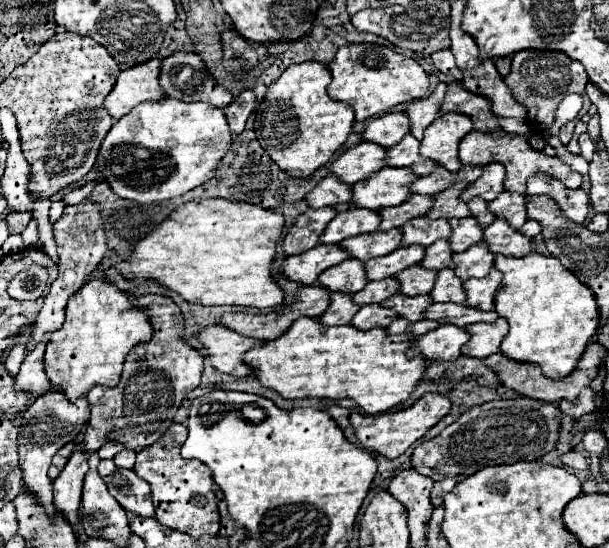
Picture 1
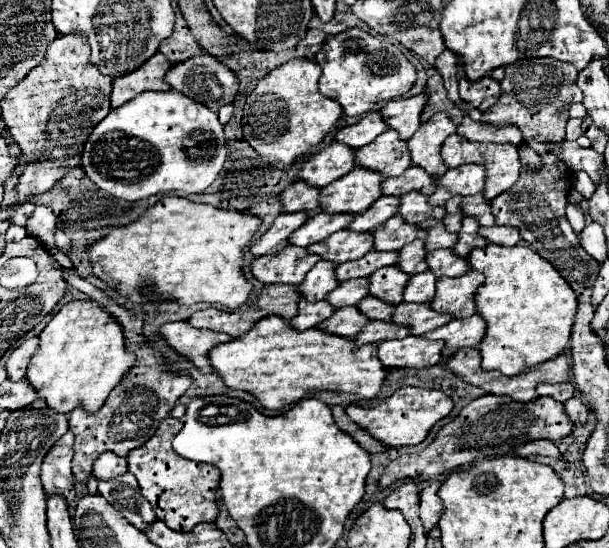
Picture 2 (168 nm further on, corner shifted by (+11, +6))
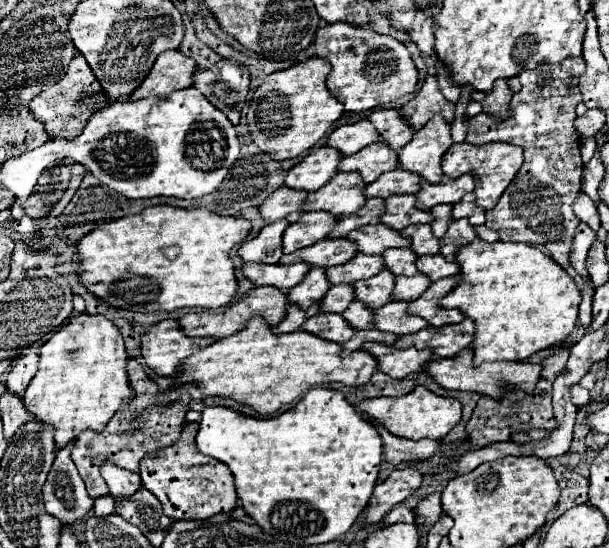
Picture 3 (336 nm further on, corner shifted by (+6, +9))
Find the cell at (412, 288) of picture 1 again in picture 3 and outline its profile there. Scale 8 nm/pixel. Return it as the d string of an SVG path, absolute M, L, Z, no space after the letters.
M381 270L373 278L353 284L355 300L363 302L371 310L375 310L377 306L385 306L385 302L391 302L393 284L395 284L395 276L389 274L389 270Z

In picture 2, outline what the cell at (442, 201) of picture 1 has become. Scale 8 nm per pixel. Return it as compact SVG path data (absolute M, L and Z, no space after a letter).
M412 191L402 195L400 199L400 215L408 221L408 223L422 223L428 217L436 217L442 219L446 215L444 207L434 207L428 203L428 197L420 191Z

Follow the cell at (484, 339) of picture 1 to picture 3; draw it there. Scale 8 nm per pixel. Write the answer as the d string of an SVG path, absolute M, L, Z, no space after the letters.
M463 318L459 324L453 326L443 326L441 330L437 328L423 328L415 334L407 334L407 336L397 336L397 340L393 342L393 346L405 350L405 348L429 348L435 356L441 358L449 358L453 354L457 354L463 348L469 348L473 342L473 334L475 334L475 326L471 318Z

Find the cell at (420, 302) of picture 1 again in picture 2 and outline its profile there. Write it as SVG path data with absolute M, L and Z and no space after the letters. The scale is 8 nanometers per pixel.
M364 297L364 301L360 301L360 305L356 305L366 317L370 319L380 319L380 321L392 321L392 313L396 309L396 305L380 301L378 297Z

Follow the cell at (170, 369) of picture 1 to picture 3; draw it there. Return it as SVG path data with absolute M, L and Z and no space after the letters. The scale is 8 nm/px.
M131 358L127 362L127 374L129 374L129 382L135 390L133 402L129 406L125 406L125 410L119 410L101 434L93 434L93 432L81 434L81 438L75 442L75 446L71 450L71 458L73 458L85 486L87 486L87 492L93 500L109 494L109 486L101 478L103 462L113 462L119 468L139 472L139 462L145 456L155 454L155 452L171 446L173 442L177 442L181 428L185 424L185 414L189 410L189 398L181 398L179 402L175 402L171 406L161 406L157 402L157 384L145 376L143 368L139 366L139 362L135 358Z

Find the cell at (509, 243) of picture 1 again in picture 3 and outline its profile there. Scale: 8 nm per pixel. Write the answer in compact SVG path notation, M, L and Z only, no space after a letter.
M461 218L461 220L453 220L445 232L445 236L439 240L441 242L441 250L439 254L447 260L455 260L455 252L459 246L463 244L469 244L477 238L475 234L475 228L469 224L467 218Z

